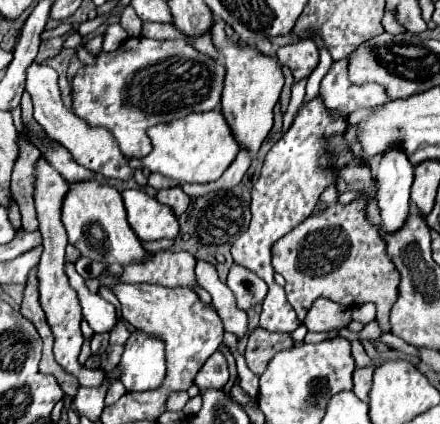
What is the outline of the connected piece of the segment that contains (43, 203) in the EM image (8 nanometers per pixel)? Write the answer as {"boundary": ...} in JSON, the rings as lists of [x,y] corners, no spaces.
{"boundary":[[[39,157],[35,163],[35,209],[39,217],[39,231],[43,235],[43,255],[37,267],[37,279],[39,279],[39,297],[41,297],[41,307],[47,315],[47,323],[55,335],[55,361],[63,367],[63,371],[75,376],[79,384],[83,387],[98,387],[102,384],[105,372],[100,369],[88,369],[79,363],[79,351],[83,345],[83,333],[81,333],[81,303],[77,297],[77,291],[69,285],[67,275],[65,275],[65,247],[67,247],[67,233],[61,221],[61,207],[65,193],[69,191],[69,183],[53,169],[49,167],[45,157]]]}

